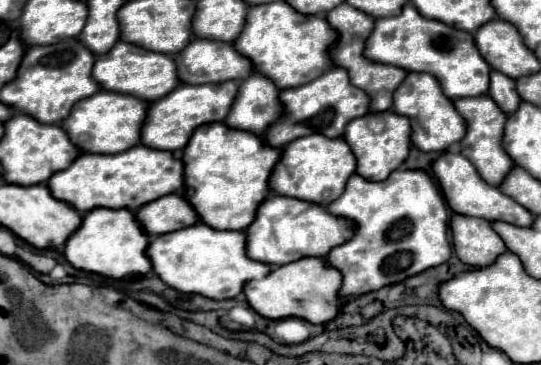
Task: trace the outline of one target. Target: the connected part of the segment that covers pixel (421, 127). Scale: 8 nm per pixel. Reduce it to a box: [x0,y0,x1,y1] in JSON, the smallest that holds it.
[394,72,466,152]

